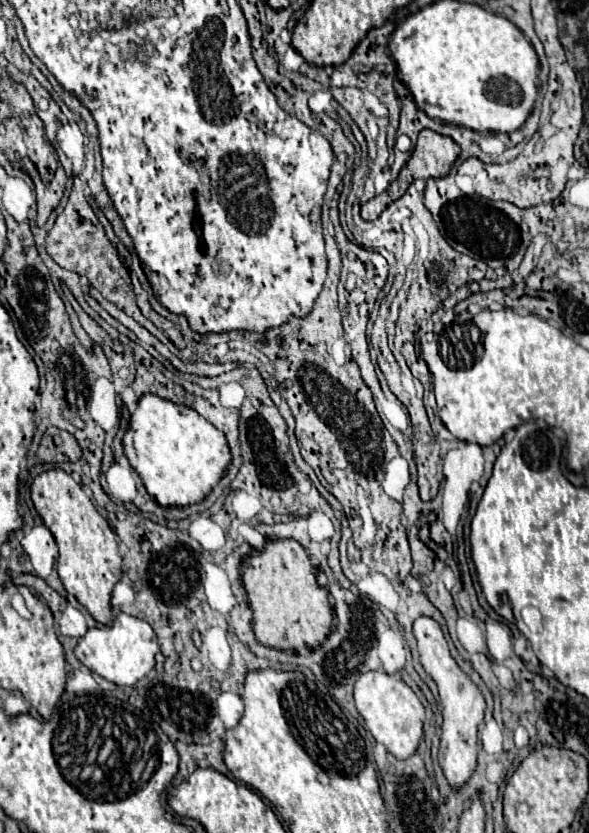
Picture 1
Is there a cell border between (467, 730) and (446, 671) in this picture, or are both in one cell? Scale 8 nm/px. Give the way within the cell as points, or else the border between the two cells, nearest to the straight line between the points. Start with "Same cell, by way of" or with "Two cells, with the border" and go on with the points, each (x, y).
Same cell, by way of (459, 701)

